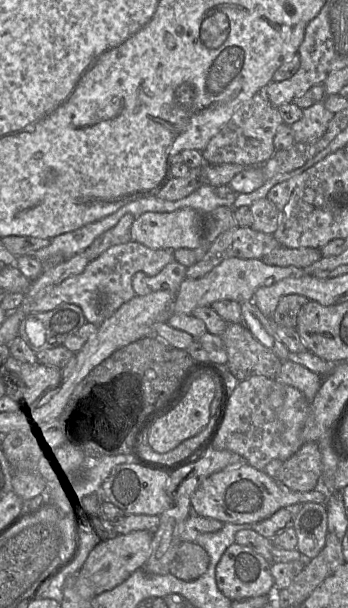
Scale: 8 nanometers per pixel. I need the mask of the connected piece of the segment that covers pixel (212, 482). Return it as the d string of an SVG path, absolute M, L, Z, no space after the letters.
M249 464L230 466L213 473L206 478L191 496L193 513L217 519L223 523L257 523L279 509L307 502L323 503L326 505L328 493L323 488L315 488L309 492L290 491L280 486L264 471L258 470Z

